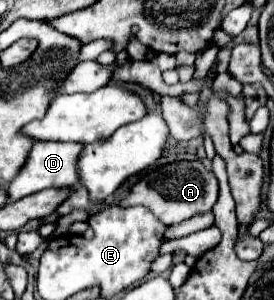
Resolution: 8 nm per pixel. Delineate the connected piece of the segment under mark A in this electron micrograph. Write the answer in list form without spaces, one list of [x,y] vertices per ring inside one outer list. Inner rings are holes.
[[[175,161],[165,167],[157,167],[149,171],[145,177],[141,177],[131,191],[119,201],[119,207],[133,207],[143,205],[147,207],[161,223],[171,225],[185,219],[191,219],[193,215],[207,213],[217,201],[217,179],[213,171],[209,171],[201,161]]]

